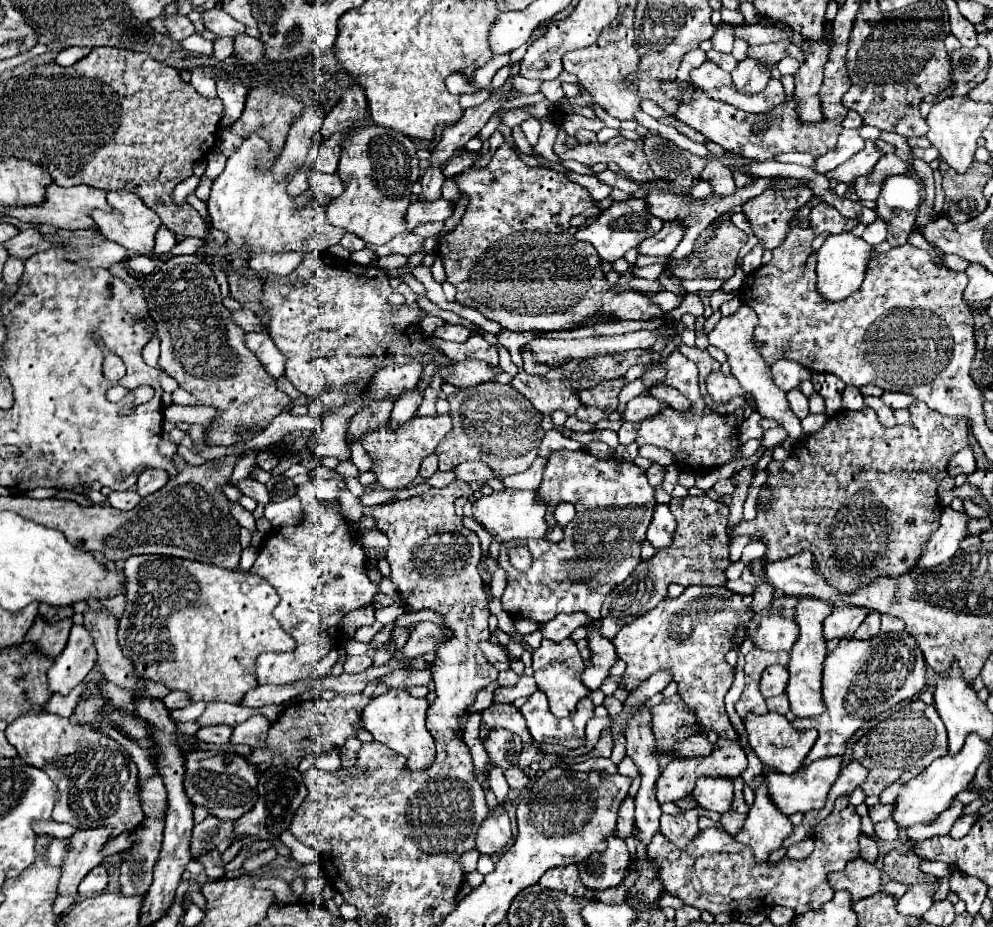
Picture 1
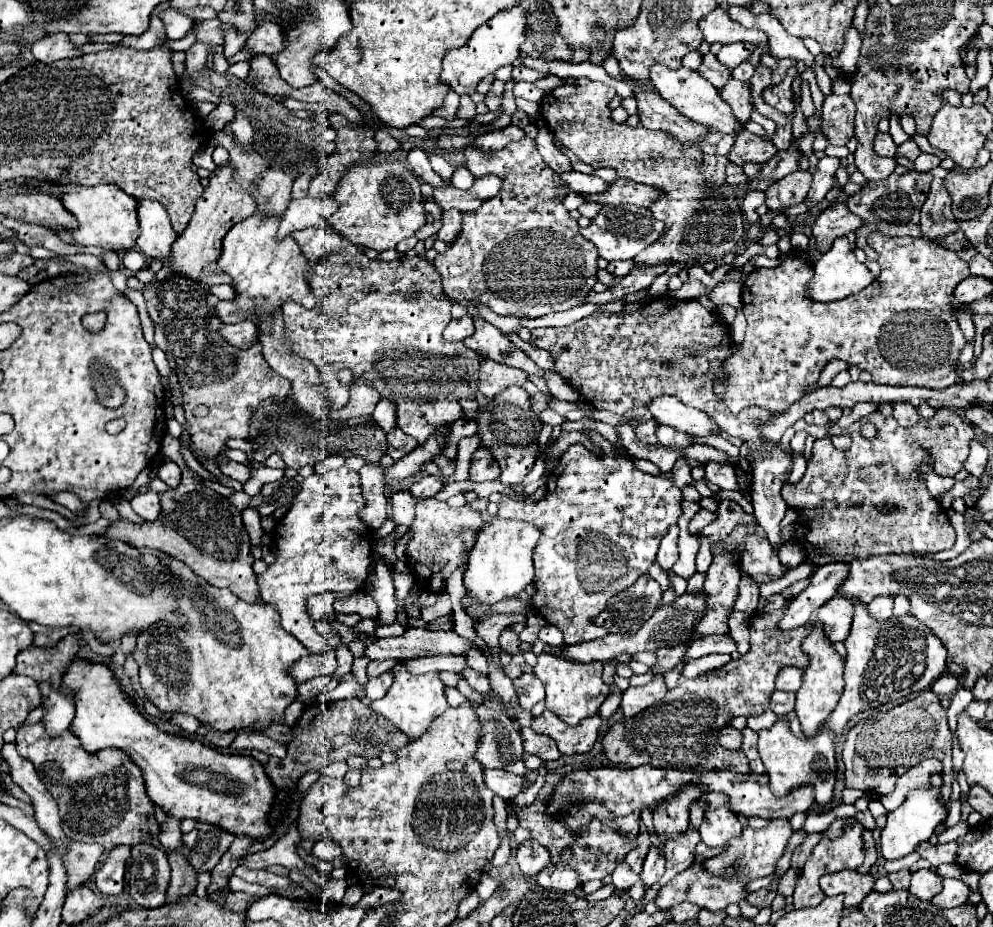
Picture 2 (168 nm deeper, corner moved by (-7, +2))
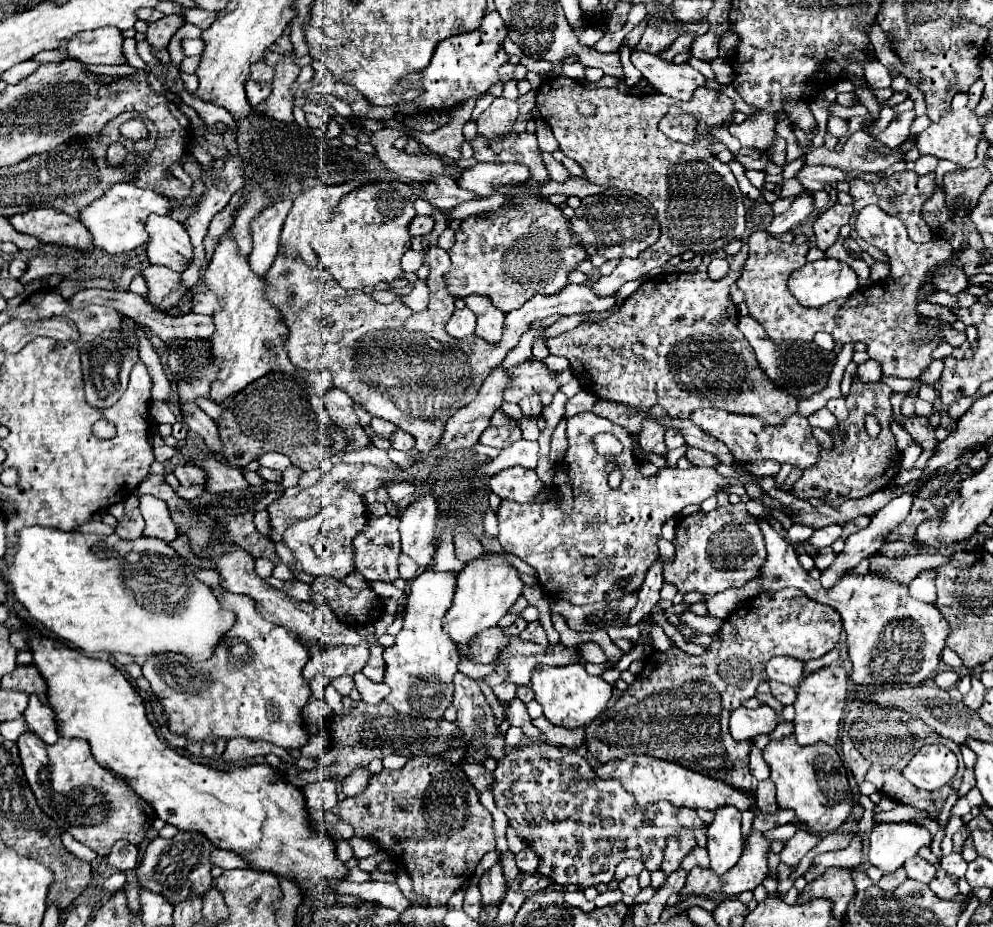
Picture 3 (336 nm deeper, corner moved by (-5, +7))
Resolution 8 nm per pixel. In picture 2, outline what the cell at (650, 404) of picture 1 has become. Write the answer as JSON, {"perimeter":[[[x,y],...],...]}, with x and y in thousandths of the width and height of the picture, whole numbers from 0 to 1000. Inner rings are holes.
{"perimeter":[[[666,426],[658,430],[652,437],[652,441],[658,446],[662,456],[680,461],[692,469],[698,469],[704,474],[714,471],[714,469],[726,469],[724,458],[712,446],[688,437],[682,428]]]}

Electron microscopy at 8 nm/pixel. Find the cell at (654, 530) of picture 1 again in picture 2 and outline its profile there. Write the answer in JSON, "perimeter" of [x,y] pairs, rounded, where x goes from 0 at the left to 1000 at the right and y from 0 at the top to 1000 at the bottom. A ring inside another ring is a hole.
{"perimeter":[[[678,566],[674,571],[674,575],[668,579],[664,597],[662,597],[662,603],[660,603],[666,609],[666,614],[670,614],[670,616],[674,616],[680,609],[682,601],[684,601],[684,597],[682,597],[682,581],[684,581],[684,569]]]}

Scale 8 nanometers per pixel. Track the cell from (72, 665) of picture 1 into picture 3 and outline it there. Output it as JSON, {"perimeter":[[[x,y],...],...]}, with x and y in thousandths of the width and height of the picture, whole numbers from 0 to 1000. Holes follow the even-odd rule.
{"perimeter":[[[31,749],[29,753],[29,762],[23,768],[25,779],[29,781],[29,787],[39,792],[47,803],[55,803],[59,796],[57,790],[57,775],[55,775],[55,766],[49,759],[43,759],[35,749]]]}

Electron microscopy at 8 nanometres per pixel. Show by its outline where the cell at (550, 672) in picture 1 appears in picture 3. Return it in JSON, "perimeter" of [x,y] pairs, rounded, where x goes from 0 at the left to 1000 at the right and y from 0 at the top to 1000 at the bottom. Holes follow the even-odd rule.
{"perimeter":[[[543,716],[541,723],[537,725],[535,740],[539,746],[539,755],[547,762],[547,772],[557,781],[575,787],[599,777],[611,764],[611,757],[617,751],[617,740],[611,738],[605,729],[593,729],[587,716],[575,716],[575,718]]]}

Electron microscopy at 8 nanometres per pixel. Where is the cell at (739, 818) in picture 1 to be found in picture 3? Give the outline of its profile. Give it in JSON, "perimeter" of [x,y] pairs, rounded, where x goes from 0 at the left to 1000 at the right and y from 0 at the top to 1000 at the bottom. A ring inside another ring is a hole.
{"perimeter":[[[775,840],[763,845],[760,878],[778,878],[784,874],[781,863],[781,850]]]}

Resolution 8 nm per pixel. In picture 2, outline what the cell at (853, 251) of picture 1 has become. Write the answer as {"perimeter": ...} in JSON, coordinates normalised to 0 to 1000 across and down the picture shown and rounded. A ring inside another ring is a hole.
{"perimeter":[[[851,256],[841,258],[837,271],[821,284],[819,292],[819,301],[813,305],[813,318],[819,325],[851,323],[865,316],[881,301],[877,292],[855,271]]]}

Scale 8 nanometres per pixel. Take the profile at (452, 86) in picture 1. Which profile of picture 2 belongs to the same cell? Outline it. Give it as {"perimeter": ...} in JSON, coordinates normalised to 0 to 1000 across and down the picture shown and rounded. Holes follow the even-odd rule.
{"perimeter":[[[527,8],[503,12],[496,20],[492,20],[492,25],[480,29],[468,51],[452,53],[448,57],[442,87],[452,92],[454,98],[458,98],[460,102],[476,102],[488,81],[496,79],[505,70],[517,68],[523,61],[523,49],[529,44],[529,20],[531,16]]]}

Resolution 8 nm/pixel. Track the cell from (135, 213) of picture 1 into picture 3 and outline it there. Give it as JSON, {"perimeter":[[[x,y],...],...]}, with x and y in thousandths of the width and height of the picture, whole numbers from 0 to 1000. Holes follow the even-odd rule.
{"perimeter":[[[150,231],[146,239],[150,252],[148,278],[152,285],[172,287],[174,291],[186,291],[194,280],[194,265],[186,246],[170,235],[160,231]]]}

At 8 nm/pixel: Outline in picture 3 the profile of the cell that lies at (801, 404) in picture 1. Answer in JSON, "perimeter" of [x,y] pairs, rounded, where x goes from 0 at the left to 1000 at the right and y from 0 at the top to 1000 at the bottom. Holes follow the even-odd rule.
{"perimeter":[[[827,440],[827,442],[823,442],[823,444],[819,444],[815,449],[815,457],[817,460],[825,460],[829,464],[839,464],[839,462],[843,462],[845,455],[843,455],[843,451],[833,440]]]}

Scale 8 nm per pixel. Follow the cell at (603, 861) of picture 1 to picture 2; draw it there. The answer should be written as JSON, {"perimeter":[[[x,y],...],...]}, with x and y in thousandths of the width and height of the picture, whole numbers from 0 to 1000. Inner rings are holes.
{"perimeter":[[[623,931],[621,937],[617,940],[617,955],[623,961],[633,961],[641,950],[644,950],[644,944],[639,940],[635,940],[629,931]]]}

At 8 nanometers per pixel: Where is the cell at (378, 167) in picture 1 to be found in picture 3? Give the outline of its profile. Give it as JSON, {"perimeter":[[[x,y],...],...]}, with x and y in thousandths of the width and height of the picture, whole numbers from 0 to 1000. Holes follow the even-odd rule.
{"perimeter":[[[371,196],[343,214],[343,218],[333,227],[325,252],[315,259],[315,268],[321,274],[325,289],[341,304],[345,311],[368,311],[382,304],[390,304],[396,311],[406,311],[412,304],[404,302],[402,278],[414,265],[412,242],[420,233],[412,211],[414,201],[408,196]]]}

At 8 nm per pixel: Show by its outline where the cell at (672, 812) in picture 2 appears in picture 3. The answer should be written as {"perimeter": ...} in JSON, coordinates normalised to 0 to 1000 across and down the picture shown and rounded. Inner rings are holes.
{"perimeter":[[[686,893],[684,902],[674,902],[672,913],[670,913],[670,928],[668,928],[668,941],[676,943],[678,939],[684,936],[686,928],[702,913],[698,898],[692,893]]]}

